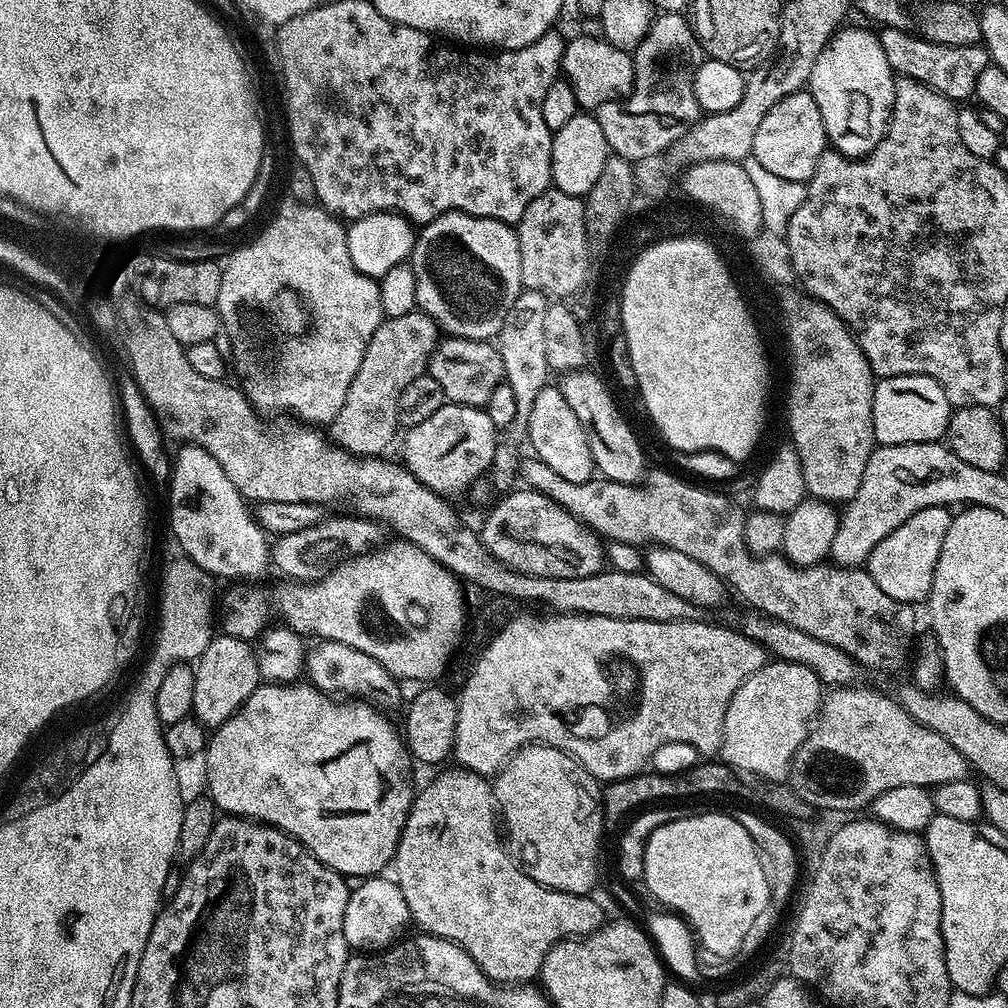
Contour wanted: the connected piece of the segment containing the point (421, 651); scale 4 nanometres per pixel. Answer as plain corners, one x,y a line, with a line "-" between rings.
403,538
394,540
393,544
385,543
339,568
333,568
321,580
285,583
285,588
276,592
276,612
284,619
281,621
301,638
312,636
316,640
346,642
346,646
370,654
374,662
382,662
389,674
401,682
436,682
448,659
455,654
460,635
466,632
462,584
457,576
430,558
430,554

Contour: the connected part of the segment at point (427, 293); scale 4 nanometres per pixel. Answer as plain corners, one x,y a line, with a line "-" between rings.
443,212
419,229
410,263
414,282
418,282
416,307
440,327
441,333
486,341
500,335
502,322
506,322
506,314
510,314
510,306
514,306
514,298
522,290
522,250
518,250
513,225
465,212

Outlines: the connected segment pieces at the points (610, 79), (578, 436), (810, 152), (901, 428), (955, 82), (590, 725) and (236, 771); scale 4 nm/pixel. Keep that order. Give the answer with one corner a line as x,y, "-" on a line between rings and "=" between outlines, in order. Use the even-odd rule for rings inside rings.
573,35
573,40
569,39
564,46
564,57
560,63
563,79
568,81
568,85
574,90
574,98
578,98
581,109
594,110
602,106
602,102
611,100
623,100
624,97
632,93
632,87
636,81
636,64
631,51
614,46
606,39
588,38
582,35
=
559,387
543,388
534,398
534,407
530,409
530,422
526,439
532,443
535,459
546,462
554,474
566,478
566,482
586,482
597,475
596,463
590,454
590,442
586,438
586,430
582,430
582,422
578,422
574,410
566,406
566,398
=
801,90
782,98
754,134
754,146
752,157
770,174
778,174
778,178
790,178
790,182
804,184
814,174
814,168
818,166
818,158
826,151
828,135
822,126
822,114
818,114
818,102
814,102
812,93
=
902,374
877,379
872,403
872,425
877,445
881,444
935,444
945,439
948,423
952,417
954,405
946,398
946,390
938,382
922,374
=
881,27
878,35
882,50
886,50
886,58
890,62
896,76
914,78
942,94
950,101
964,102
976,91
976,83
990,63
988,49
980,44
970,46
942,46
913,34
903,28
=
562,612
559,614
544,614
548,616
524,616
517,615
516,619
510,621
501,632
496,633
491,640
483,645
484,648
480,652
480,657
472,664
472,673
464,680
464,689
458,692
456,705
458,706
458,726
454,730
454,746
452,747
452,756
455,763
462,768
468,768
474,774
485,778
495,777
496,773
507,764
508,759
515,752
525,748
527,744
548,744
552,748
557,748
572,756
577,762
591,774
595,776
597,781
611,782
613,780
621,780
627,776
635,776
637,772
645,767
644,764
659,748
664,748
667,744
689,744
696,752
701,752
701,757
712,758
720,751
720,743
722,742
722,722
726,718
726,706
730,706
730,698
734,698
734,694
738,690
738,686
742,686
742,682
746,682
746,678
750,678
750,674
754,674
766,662
766,650
757,640
746,638
740,632
731,626
725,626
723,623
707,624
704,618
699,620
683,620
682,622
642,622
641,620
623,620
622,618
602,618
601,616
587,616
581,612
=
293,682
290,684
261,683
259,688
242,702
242,706
222,726
218,726
207,737
206,747
202,753
204,760
204,772
208,775
208,792
213,804
221,813
230,816
243,816
246,820
255,820
258,824
268,824
271,828
280,828
288,836
299,840
318,862
322,862
327,868
333,868
345,878
371,878
385,871
384,867
393,863
396,847
400,841
400,835
404,829
404,823
408,817
408,811
412,809
414,787
408,781
408,764
410,757
401,733
391,724
389,717
379,708
373,708
363,702
345,702
340,698
333,698
324,692
320,692
307,682

